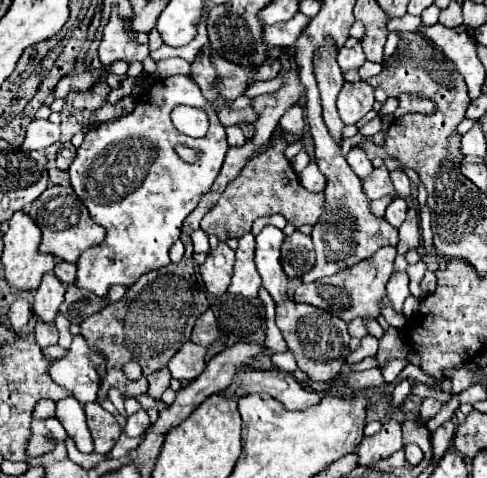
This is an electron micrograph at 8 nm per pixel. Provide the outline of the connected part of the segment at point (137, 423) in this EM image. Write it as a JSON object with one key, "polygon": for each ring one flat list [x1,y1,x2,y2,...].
{"polygon":[[140,409,138,413,134,413,134,415,130,415,128,417,128,423,126,423,126,435,128,437,140,437,140,435,144,435,144,431,148,429,148,425,150,425,150,419,148,419,148,413,144,411,144,409]]}

